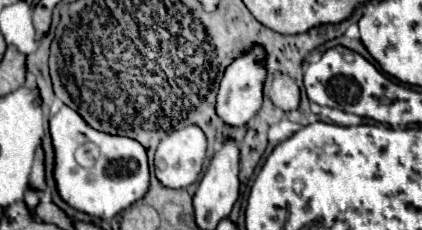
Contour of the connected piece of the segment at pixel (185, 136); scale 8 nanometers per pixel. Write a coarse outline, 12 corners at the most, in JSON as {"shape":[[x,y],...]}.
{"shape":[[190,124],[168,134],[154,168],[168,188],[196,182],[206,136]]}

